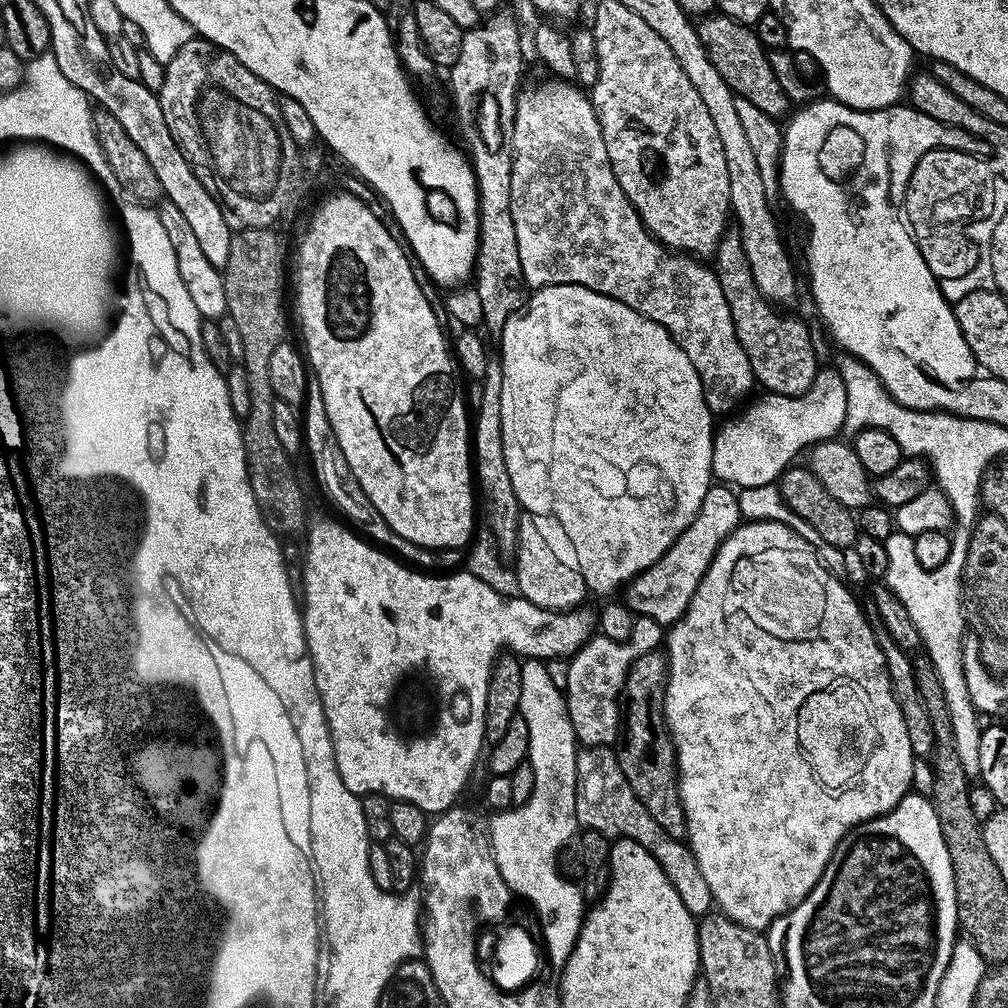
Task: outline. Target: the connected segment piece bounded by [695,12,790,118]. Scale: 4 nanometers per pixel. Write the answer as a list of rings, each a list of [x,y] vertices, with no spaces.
[[[721,12],[707,13],[699,20],[695,25],[696,32],[714,68],[734,94],[753,102],[754,106],[767,116],[780,118],[785,111],[786,114],[790,108],[789,98],[779,85],[777,76],[769,64],[767,49],[758,39],[755,31]]]

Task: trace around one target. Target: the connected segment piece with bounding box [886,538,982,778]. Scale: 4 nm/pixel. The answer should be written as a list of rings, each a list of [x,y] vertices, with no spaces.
[[[892,538],[887,541],[888,574],[886,583],[891,592],[906,606],[910,622],[918,626],[918,634],[926,658],[934,666],[938,678],[942,678],[942,694],[946,694],[946,706],[950,710],[952,737],[956,753],[964,772],[969,778],[979,777],[978,748],[982,731],[981,717],[970,692],[967,690],[966,674],[963,670],[963,642],[966,635],[966,613],[962,603],[962,577],[964,575],[965,541],[956,540],[952,548],[956,553],[944,560],[933,572],[927,572],[916,553],[917,541],[912,538]]]

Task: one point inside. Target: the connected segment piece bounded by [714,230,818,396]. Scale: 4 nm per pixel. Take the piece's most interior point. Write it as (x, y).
(783, 360)

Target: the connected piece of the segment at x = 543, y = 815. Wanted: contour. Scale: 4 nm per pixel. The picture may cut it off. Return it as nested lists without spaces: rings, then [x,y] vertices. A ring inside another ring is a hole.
[[[525,659],[521,663],[522,698],[521,705],[526,706],[528,729],[530,730],[530,746],[528,760],[536,763],[536,785],[532,788],[532,797],[521,808],[513,812],[500,812],[490,820],[490,835],[492,838],[492,853],[498,862],[498,870],[508,883],[508,891],[532,903],[531,911],[542,925],[542,944],[546,955],[553,965],[563,966],[570,958],[576,939],[580,936],[580,928],[584,925],[586,915],[585,893],[570,881],[564,880],[556,859],[560,851],[573,840],[578,832],[576,822],[576,753],[578,741],[574,734],[574,726],[568,717],[568,708],[564,705],[564,694],[559,683],[552,681],[545,665],[539,660]]]

